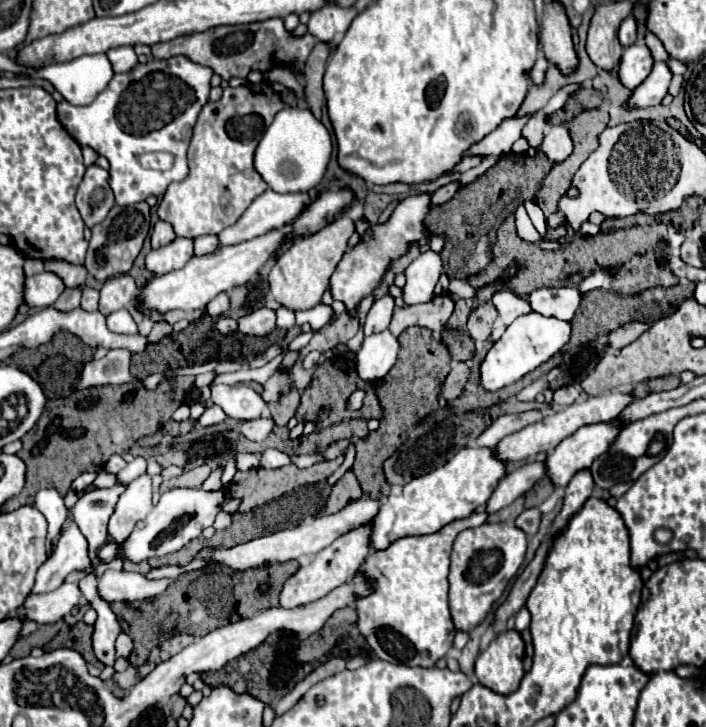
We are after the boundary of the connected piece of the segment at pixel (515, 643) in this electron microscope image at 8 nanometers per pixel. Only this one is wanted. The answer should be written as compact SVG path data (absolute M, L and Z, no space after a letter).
M502 631L475 661L475 675L494 693L512 693L524 677L524 641L518 631Z

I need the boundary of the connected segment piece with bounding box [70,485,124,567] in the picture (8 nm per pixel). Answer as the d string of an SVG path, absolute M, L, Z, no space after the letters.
M110 487L110 489L96 489L92 493L82 495L72 507L72 519L78 523L82 535L88 539L90 545L90 559L92 565L98 565L96 551L106 543L108 537L108 519L114 513L116 501L124 487Z

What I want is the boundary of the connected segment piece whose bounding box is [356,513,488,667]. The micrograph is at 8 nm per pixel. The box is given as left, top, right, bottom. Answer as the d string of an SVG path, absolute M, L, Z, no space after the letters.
M474 513L468 519L450 523L438 535L420 535L398 539L382 555L370 555L366 571L378 579L374 595L358 599L358 629L366 637L372 651L390 663L408 667L434 667L438 659L452 647L456 627L448 607L448 567L454 537L470 527L478 527L488 513Z

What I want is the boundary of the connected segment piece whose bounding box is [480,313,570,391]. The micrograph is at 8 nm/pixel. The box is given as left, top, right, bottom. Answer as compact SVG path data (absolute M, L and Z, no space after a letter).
M528 313L518 317L488 351L480 367L482 387L488 391L498 391L506 385L516 383L530 371L538 369L542 363L552 359L568 343L568 339L570 339L570 323L566 321L544 317L540 313Z

